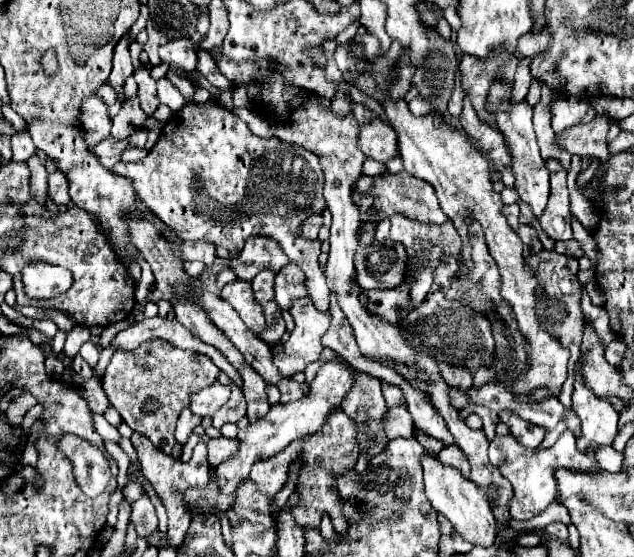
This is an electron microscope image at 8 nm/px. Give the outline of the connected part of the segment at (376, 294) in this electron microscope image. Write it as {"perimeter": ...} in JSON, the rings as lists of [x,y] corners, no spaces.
{"perimeter":[[[404,284],[392,290],[362,290],[360,294],[360,300],[366,302],[366,308],[372,314],[378,314],[388,322],[394,322],[394,326],[396,326],[396,308],[398,304],[406,302],[406,298],[408,298],[408,288]]]}

